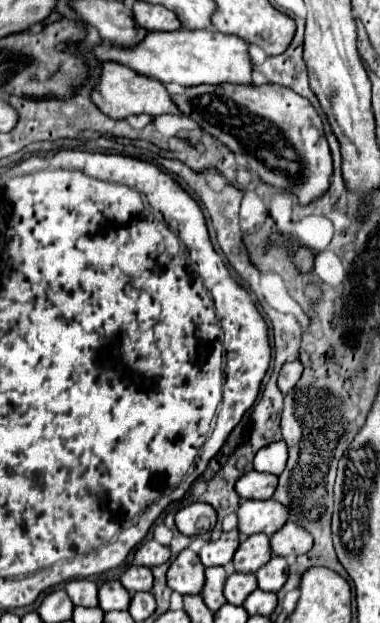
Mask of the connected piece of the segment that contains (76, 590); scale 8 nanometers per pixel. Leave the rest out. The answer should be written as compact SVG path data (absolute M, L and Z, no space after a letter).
M72 580L64 590L76 606L98 606L98 586L90 580Z

